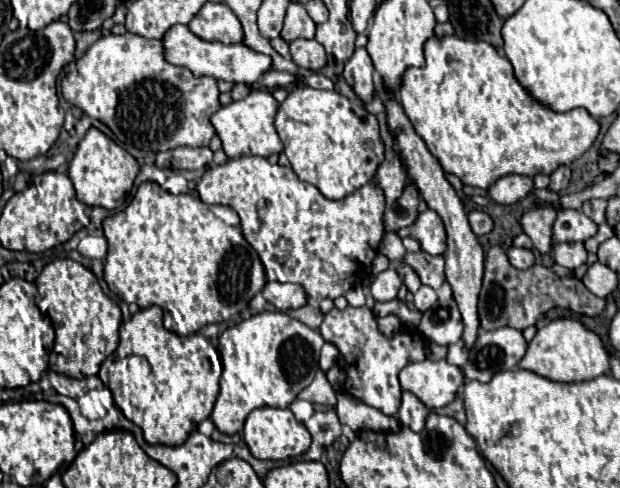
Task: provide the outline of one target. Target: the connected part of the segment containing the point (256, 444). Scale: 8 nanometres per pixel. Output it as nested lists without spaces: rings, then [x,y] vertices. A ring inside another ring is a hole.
[[[260,407],[254,409],[246,423],[244,423],[244,441],[250,449],[250,453],[256,459],[272,459],[272,461],[282,461],[288,457],[298,457],[310,447],[310,433],[308,429],[296,421],[290,409],[278,409],[278,407]]]

